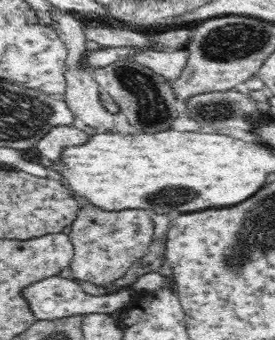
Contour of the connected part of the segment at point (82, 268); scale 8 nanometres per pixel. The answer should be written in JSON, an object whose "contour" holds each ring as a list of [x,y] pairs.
{"contour":[[[95,204],[80,208],[68,237],[74,250],[70,269],[75,279],[91,282],[99,288],[118,292],[114,284],[119,282],[128,269],[143,258],[153,243],[154,227],[149,210],[122,209],[107,211]]]}

